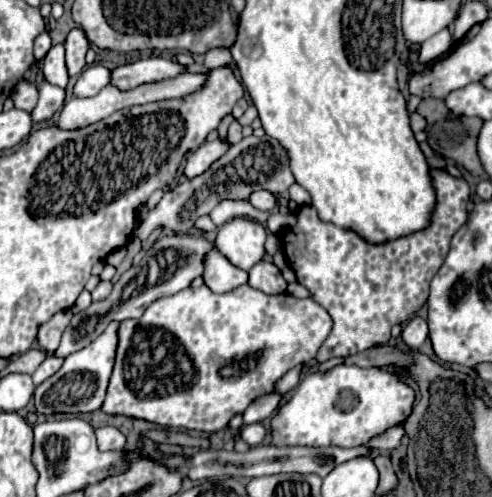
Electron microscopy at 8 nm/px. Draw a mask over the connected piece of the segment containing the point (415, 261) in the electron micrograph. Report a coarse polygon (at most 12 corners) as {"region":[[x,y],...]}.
{"region":[[431,170],[431,224],[385,244],[301,206],[287,262],[333,318],[317,362],[423,308],[469,184]]}

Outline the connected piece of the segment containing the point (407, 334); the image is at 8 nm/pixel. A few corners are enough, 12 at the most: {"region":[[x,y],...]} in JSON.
{"region":[[419,316],[403,326],[403,340],[411,348],[427,338],[427,322]]}

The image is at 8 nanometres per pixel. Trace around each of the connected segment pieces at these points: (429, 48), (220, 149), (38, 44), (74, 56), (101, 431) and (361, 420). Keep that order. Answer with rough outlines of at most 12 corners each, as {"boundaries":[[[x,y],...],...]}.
{"boundaries":[[[445,28],[426,40],[420,64],[428,64],[450,49],[451,33]],[[229,140],[199,146],[185,164],[185,176],[203,174],[229,150]],[[47,32],[35,40],[33,56],[37,60],[49,52],[51,38]],[[81,28],[65,40],[69,76],[85,68],[89,40]],[[113,426],[97,428],[97,446],[123,450],[125,436]],[[383,368],[307,374],[273,446],[361,446],[415,390]]]}

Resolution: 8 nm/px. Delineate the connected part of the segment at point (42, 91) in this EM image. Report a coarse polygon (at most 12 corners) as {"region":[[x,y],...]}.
{"region":[[37,82],[33,122],[49,120],[65,102],[65,90]]}

